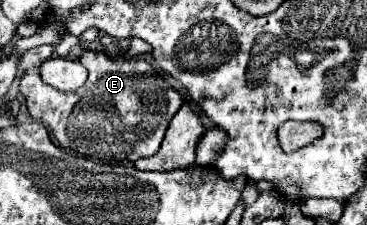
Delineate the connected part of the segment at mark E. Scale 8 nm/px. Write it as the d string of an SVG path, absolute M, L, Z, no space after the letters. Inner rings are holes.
M82 48L80 62L88 68L88 80L76 92L50 88L38 68L22 74L20 90L28 100L30 116L48 124L60 146L88 158L136 162L138 158L156 154L168 122L184 98L170 88L148 62L114 60L96 48ZM116 110L120 116L116 116Z

